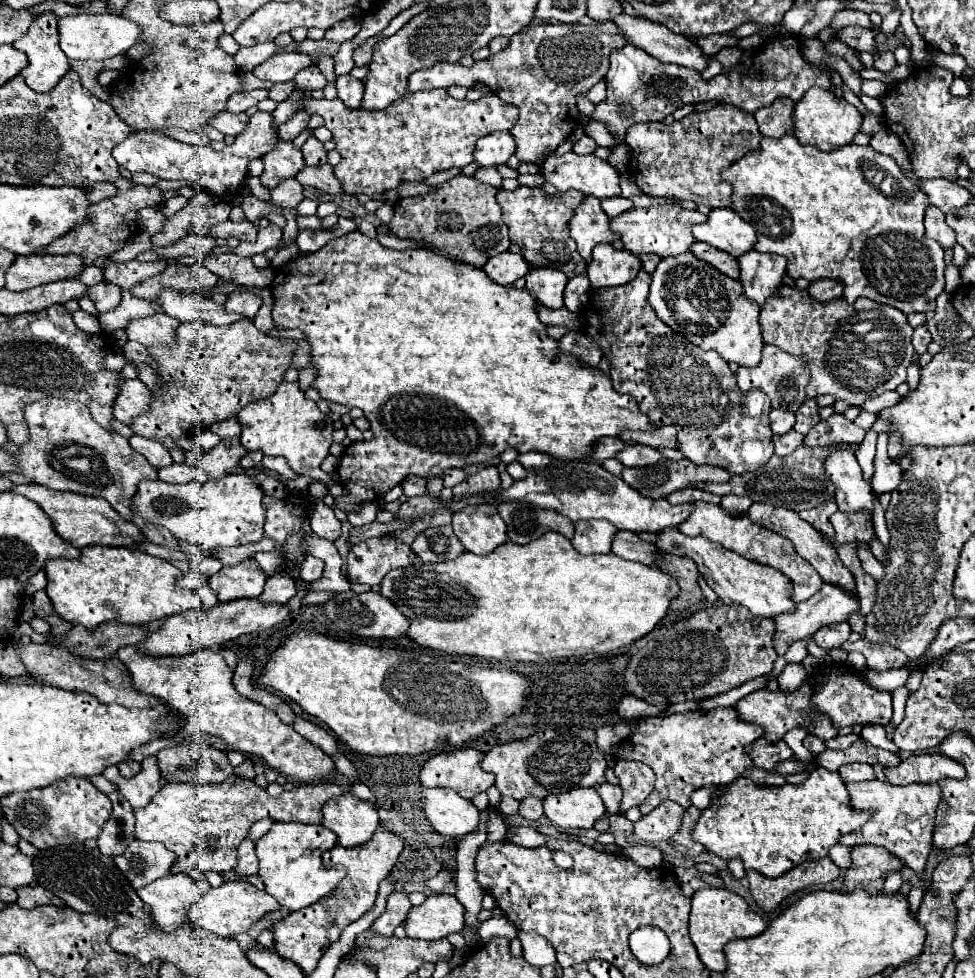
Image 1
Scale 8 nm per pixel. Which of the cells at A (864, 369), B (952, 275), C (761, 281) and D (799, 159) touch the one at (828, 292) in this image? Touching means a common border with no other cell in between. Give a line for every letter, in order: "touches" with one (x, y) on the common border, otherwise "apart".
A: touches (820, 301)
B: apart
C: apart
D: touches (831, 279)

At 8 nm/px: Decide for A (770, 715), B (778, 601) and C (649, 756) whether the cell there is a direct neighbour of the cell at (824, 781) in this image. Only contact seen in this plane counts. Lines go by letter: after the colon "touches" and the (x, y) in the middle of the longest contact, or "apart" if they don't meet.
A: apart
B: apart
C: touches (731, 782)

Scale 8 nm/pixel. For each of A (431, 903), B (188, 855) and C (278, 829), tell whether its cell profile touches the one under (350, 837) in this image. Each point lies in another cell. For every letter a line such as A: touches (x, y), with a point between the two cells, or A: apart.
A: apart
B: touches (323, 804)
C: touches (330, 830)

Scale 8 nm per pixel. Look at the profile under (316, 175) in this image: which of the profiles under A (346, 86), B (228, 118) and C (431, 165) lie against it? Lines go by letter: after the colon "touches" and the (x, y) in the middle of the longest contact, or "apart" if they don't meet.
A: apart
B: apart
C: touches (338, 180)

